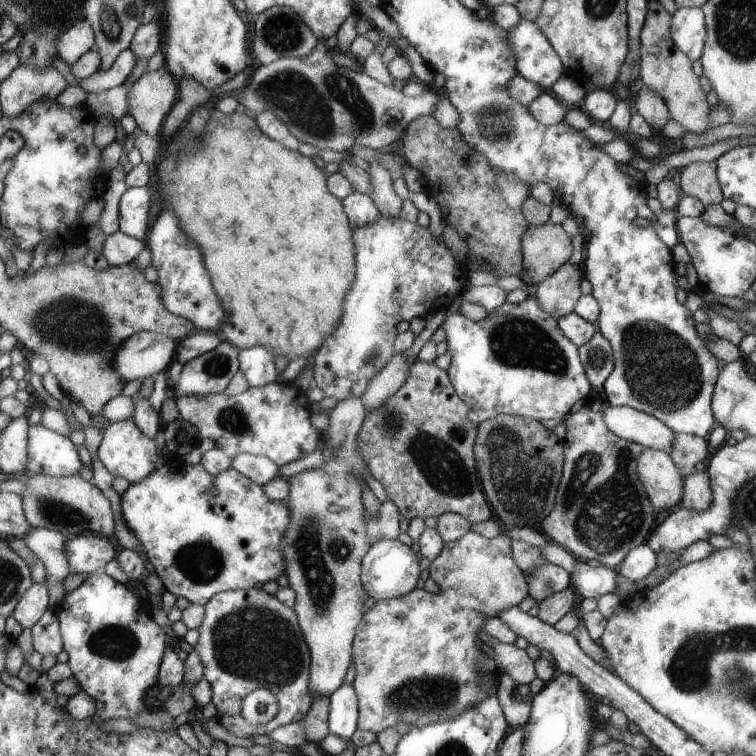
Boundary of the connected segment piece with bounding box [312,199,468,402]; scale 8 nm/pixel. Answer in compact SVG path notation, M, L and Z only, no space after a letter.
M404 200L402 205L398 217L379 215L374 223L354 228L356 278L350 292L346 292L346 304L342 304L342 322L330 336L326 336L325 343L318 348L314 356L314 366L312 366L316 386L324 392L324 396L336 397L339 402L364 396L370 380L376 378L382 372L382 368L390 362L394 354L392 342L396 338L398 322L425 317L440 306L448 311L452 300L468 290L466 280L468 271L462 272L458 260L443 242L443 238L434 237L429 228L422 228L416 222L418 208L414 201Z

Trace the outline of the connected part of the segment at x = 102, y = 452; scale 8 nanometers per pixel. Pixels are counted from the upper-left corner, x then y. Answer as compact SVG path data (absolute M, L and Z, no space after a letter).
M120 420L120 422L110 422L106 430L102 430L102 442L98 446L98 458L104 464L104 468L112 474L114 478L126 478L129 484L142 482L146 476L150 476L157 468L159 447L155 439L146 436L137 426L137 422L130 420Z

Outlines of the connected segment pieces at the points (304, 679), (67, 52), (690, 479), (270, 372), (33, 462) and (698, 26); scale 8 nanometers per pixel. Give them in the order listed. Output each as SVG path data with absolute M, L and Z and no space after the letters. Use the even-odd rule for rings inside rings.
M260 586L248 590L218 592L204 606L204 619L197 629L200 639L193 650L203 665L203 678L211 687L217 719L236 737L267 735L276 728L300 722L314 702L309 692L308 648L304 644L297 613L266 593ZM257 689L267 689L277 699L276 717L264 725L252 725L241 716L242 700Z
M84 19L67 26L64 34L56 40L58 56L72 66L82 54L86 54L95 43L94 31L90 22Z
M694 470L684 480L682 506L695 512L708 511L713 506L713 490L709 474L705 470L698 473Z
M253 346L238 353L239 370L242 371L252 388L262 388L278 381L280 373L276 368L274 354L264 346Z
M41 423L29 426L28 456L27 472L32 477L36 477L38 474L70 477L78 475L84 467L80 461L76 446L72 444L69 438L45 428Z
M680 7L674 12L672 38L674 45L694 62L704 55L707 42L705 14L700 7Z

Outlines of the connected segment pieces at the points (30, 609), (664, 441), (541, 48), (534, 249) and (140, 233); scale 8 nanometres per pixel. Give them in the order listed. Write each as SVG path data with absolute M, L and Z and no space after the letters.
M33 583L18 602L13 616L22 629L32 629L32 626L42 618L49 606L49 588Z
M606 406L603 413L608 428L626 441L640 442L646 449L673 452L675 433L654 416L628 406Z
M520 18L520 24L508 32L510 48L517 57L518 75L548 90L558 78L567 73L549 37L534 21Z
M550 220L542 225L530 225L526 240L521 240L521 248L526 248L526 270L531 278L531 288L553 275L572 256L570 236L562 226L556 226Z
M131 187L122 194L119 210L119 231L135 240L147 238L150 229L150 190Z

